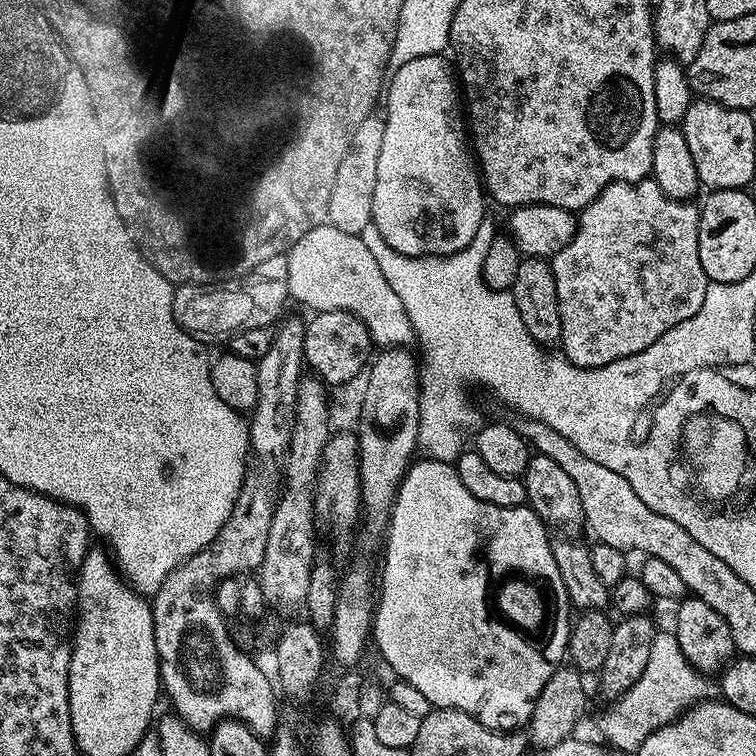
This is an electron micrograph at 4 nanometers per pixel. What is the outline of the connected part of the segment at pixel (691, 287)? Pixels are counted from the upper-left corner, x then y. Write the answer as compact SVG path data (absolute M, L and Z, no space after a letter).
M651 178L638 180L634 184L618 180L615 184L606 186L606 190L602 190L602 194L598 194L598 198L594 198L594 202L590 202L585 208L580 209L574 238L570 238L570 242L566 242L566 246L562 246L562 250L558 250L558 254L551 257L550 260L554 274L554 286L558 286L558 310L562 318L562 330L558 344L559 347L564 347L561 349L569 362L580 368L606 366L618 358L646 350L646 346L658 342L658 338L662 338L662 334L666 334L666 330L678 326L678 322L686 322L686 318L694 318L694 314L698 314L698 309L702 307L702 298L706 298L706 290L710 283L706 270L702 270L702 258L698 258L699 221L700 209L695 203L670 198Z

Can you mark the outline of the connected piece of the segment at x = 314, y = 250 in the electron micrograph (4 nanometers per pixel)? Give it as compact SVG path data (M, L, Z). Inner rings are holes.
M327 222L319 224L314 230L310 230L306 234L302 234L302 238L298 238L298 242L294 242L291 248L286 253L288 257L288 295L293 301L297 300L300 304L305 304L306 307L312 308L313 313L324 311L348 311L352 315L356 315L358 319L364 320L366 330L369 331L369 336L372 339L373 345L380 348L394 348L397 346L408 346L413 343L414 333L412 323L406 314L406 306L404 305L405 297L399 296L397 285L391 284L386 278L386 274L382 274L382 269L378 266L378 262L374 258L374 254L370 254L370 246L366 246L366 242L360 235L355 236L346 230L340 230L338 226Z

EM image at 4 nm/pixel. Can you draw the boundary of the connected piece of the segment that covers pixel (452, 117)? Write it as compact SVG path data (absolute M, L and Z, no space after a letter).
M443 55L419 56L406 62L402 67L391 73L386 84L386 100L388 96L388 112L384 119L384 134L382 136L382 151L378 153L378 179L374 182L374 202L372 203L372 224L378 226L378 232L394 250L407 256L449 256L462 250L478 232L478 226L486 219L484 200L486 189L482 183L478 161L470 143L470 132L466 127L466 112L462 107L462 88L458 83L457 73L453 65L444 61Z

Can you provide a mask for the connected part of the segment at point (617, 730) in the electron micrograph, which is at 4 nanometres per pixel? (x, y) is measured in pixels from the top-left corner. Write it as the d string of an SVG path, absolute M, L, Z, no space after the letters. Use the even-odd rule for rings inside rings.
M657 638L654 646L650 646L650 662L646 662L646 670L642 670L636 681L627 685L601 714L600 732L605 736L601 737L621 754L635 754L642 742L654 734L654 730L666 726L671 720L677 720L692 705L705 699L706 693L696 688L697 673L692 670L676 672L676 660L678 649L675 639Z

